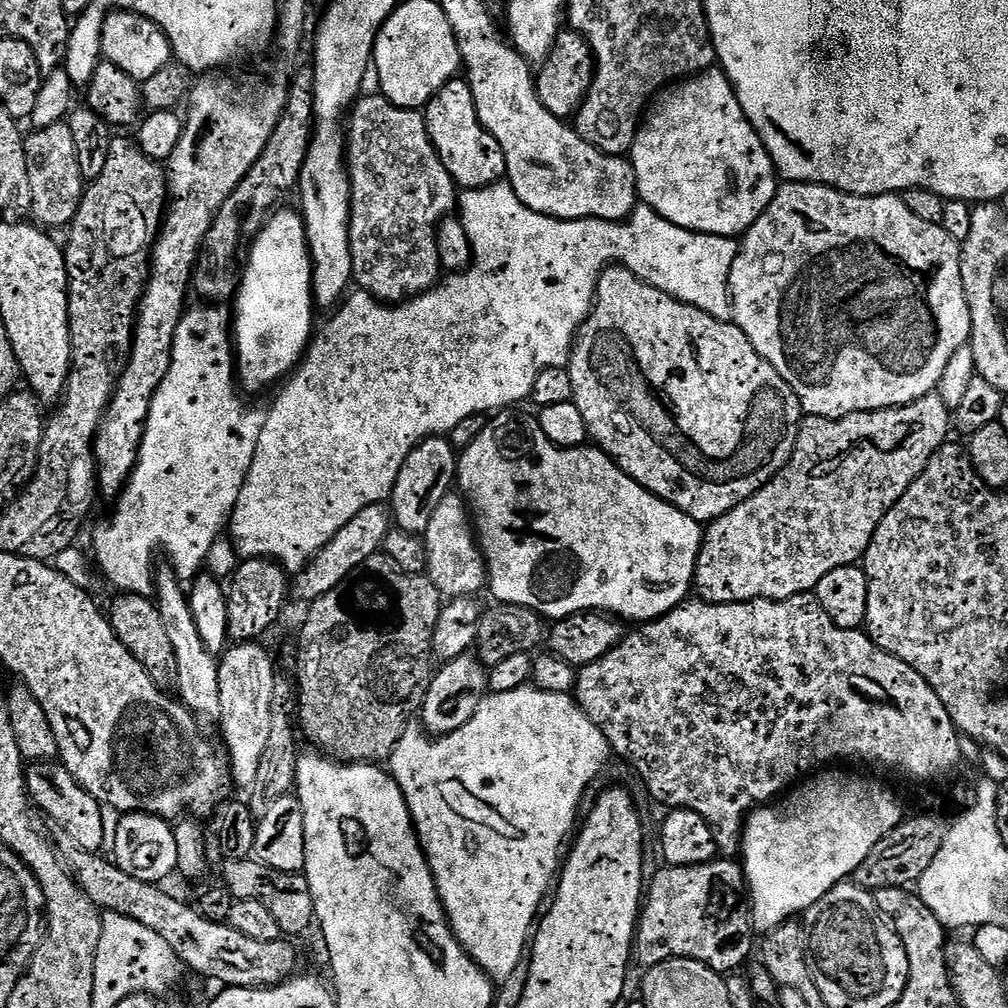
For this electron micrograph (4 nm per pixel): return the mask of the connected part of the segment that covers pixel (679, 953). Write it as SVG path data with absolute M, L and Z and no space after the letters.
M717 858L702 866L664 866L661 869L653 880L651 877L646 888L646 899L642 904L634 937L635 959L640 959L645 969L667 960L701 960L721 974L740 970L752 952L754 937L748 879L744 877L743 867L735 859Z

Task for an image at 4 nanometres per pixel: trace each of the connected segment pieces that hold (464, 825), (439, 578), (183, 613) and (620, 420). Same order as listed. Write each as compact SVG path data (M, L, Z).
M525 686L510 694L489 695L480 703L480 708L474 714L474 718L470 718L466 726L454 730L448 736L433 738L421 731L419 727L417 728L416 726L408 727L402 734L398 746L392 751L390 775L399 784L404 800L408 804L408 812L412 815L412 825L416 828L416 836L424 850L424 857L428 859L440 901L444 904L444 913L448 915L448 924L452 927L456 940L466 950L468 957L486 973L489 980L493 982L508 980L515 974L520 959L522 959L521 964L525 959L526 949L529 947L538 913L541 911L540 903L543 902L548 887L550 887L550 892L557 879L558 869L562 864L560 847L564 843L565 845L569 843L577 827L576 811L580 808L580 799L583 798L584 791L595 782L596 775L603 770L604 763L607 762L608 756L610 757L608 740L604 733L595 728L588 717L581 713L580 705L575 699L570 698L569 694L550 694L535 686Z
M449 494L446 498L442 498L438 510L434 510L434 518L430 518L430 526L424 532L422 543L428 551L426 575L445 597L475 597L480 594L476 592L482 591L483 588L485 591L489 583L488 565L474 535L474 528L470 523L470 508L463 495Z
M171 567L159 569L154 580L154 596L162 614L162 622L166 625L166 634L174 646L174 658L178 658L177 695L181 703L187 705L193 713L212 722L219 721L221 714L221 699L219 697L217 657L202 642L202 634L198 634L198 626L194 624L194 614L188 604L188 592L185 585L178 579Z
M609 266L600 275L596 287L596 303L592 306L592 313L576 333L576 340L572 343L572 355L568 357L566 367L570 382L574 382L572 398L578 410L582 410L582 418L586 418L591 443L601 452L605 452L627 476L638 481L648 492L653 492L655 496L695 520L714 521L722 514L734 510L734 506L749 500L759 488L770 483L788 465L788 460L796 448L802 419L800 400L782 378L782 374L778 374L778 370L774 370L774 366L770 366L770 362L766 362L766 358L762 358L762 354L754 350L744 331L735 322L714 318L647 284L629 268Z

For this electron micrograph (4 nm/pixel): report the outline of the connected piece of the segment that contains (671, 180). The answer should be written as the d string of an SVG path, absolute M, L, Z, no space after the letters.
M716 66L709 68L706 72L701 72L673 83L671 86L663 89L651 101L650 107L640 125L640 131L636 133L636 140L632 143L630 163L633 170L636 171L636 191L643 203L649 204L662 218L666 218L686 230L705 232L711 236L743 237L748 228L754 226L757 218L768 209L770 202L776 196L778 187L778 173L775 166L772 165L772 159L762 142L762 138L756 133L752 123L746 118L746 114L736 97L736 92L733 90L731 82L728 81L727 74Z

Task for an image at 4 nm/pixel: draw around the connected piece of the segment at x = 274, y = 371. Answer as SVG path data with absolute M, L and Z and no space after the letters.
M284 211L270 216L260 235L251 241L240 291L234 297L234 352L238 357L238 376L243 387L252 392L260 392L271 384L279 385L304 359L314 339L308 230L299 211Z

